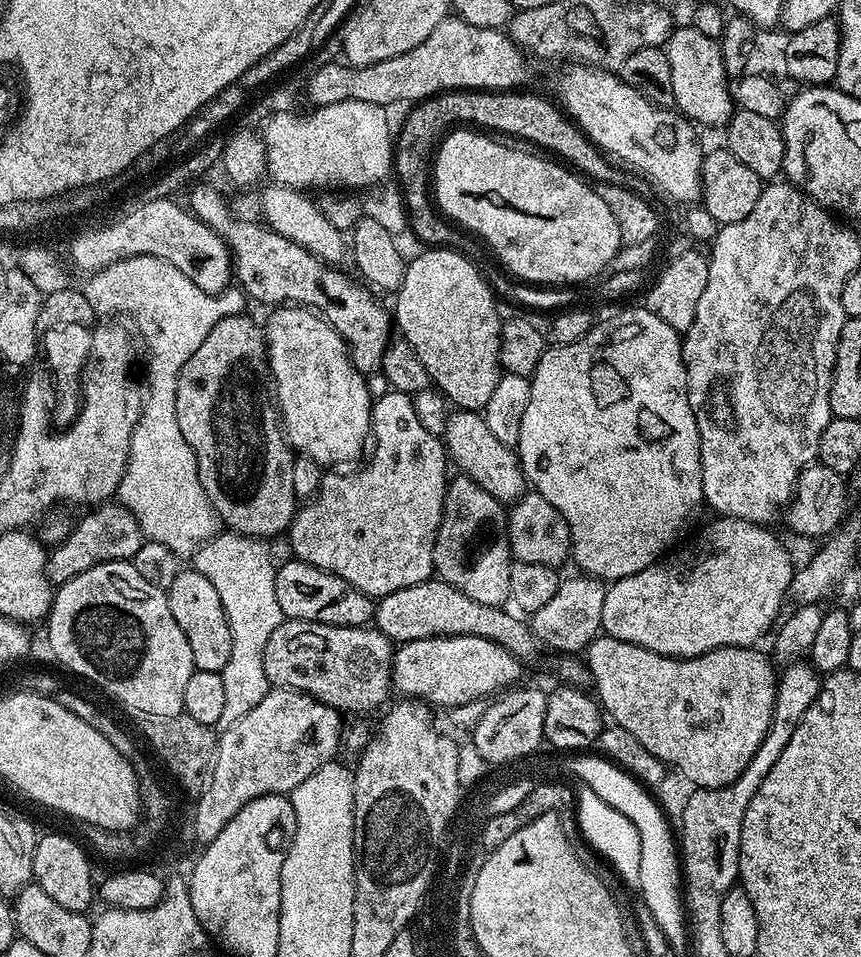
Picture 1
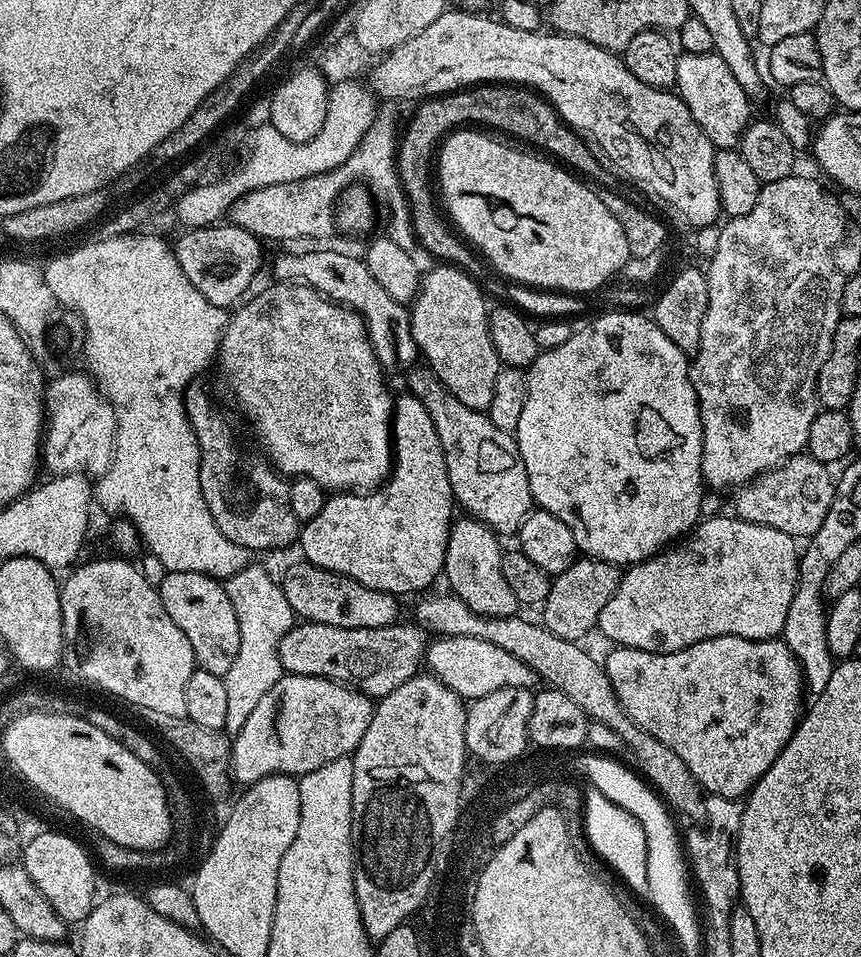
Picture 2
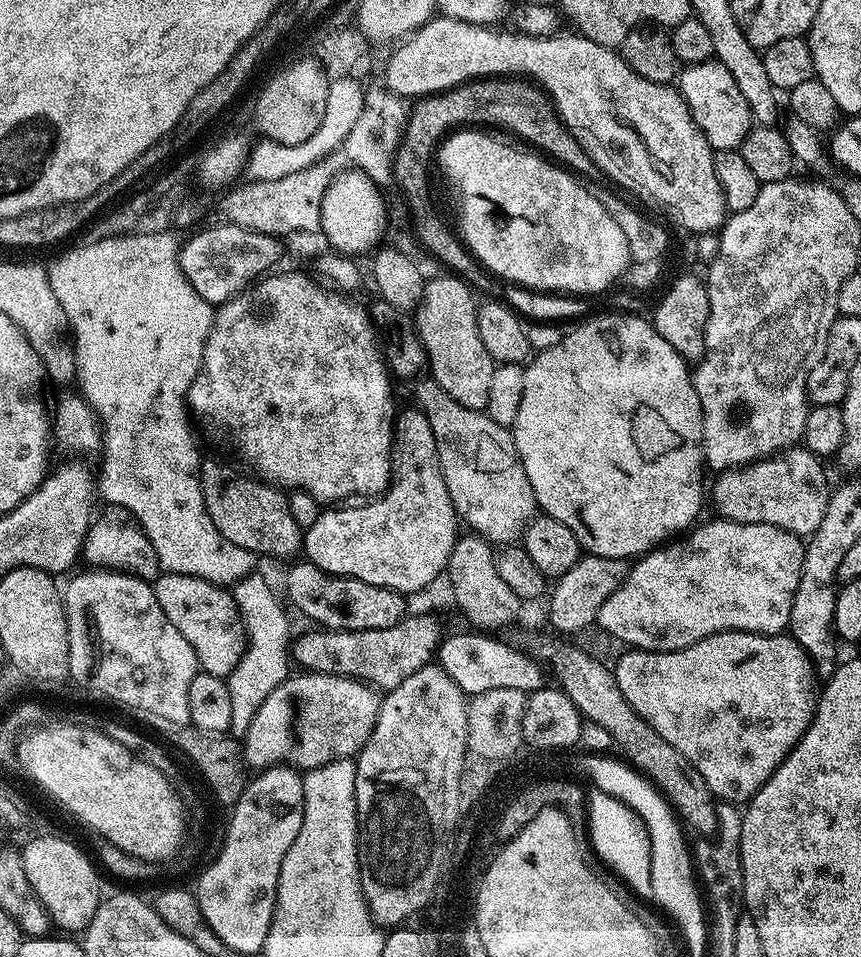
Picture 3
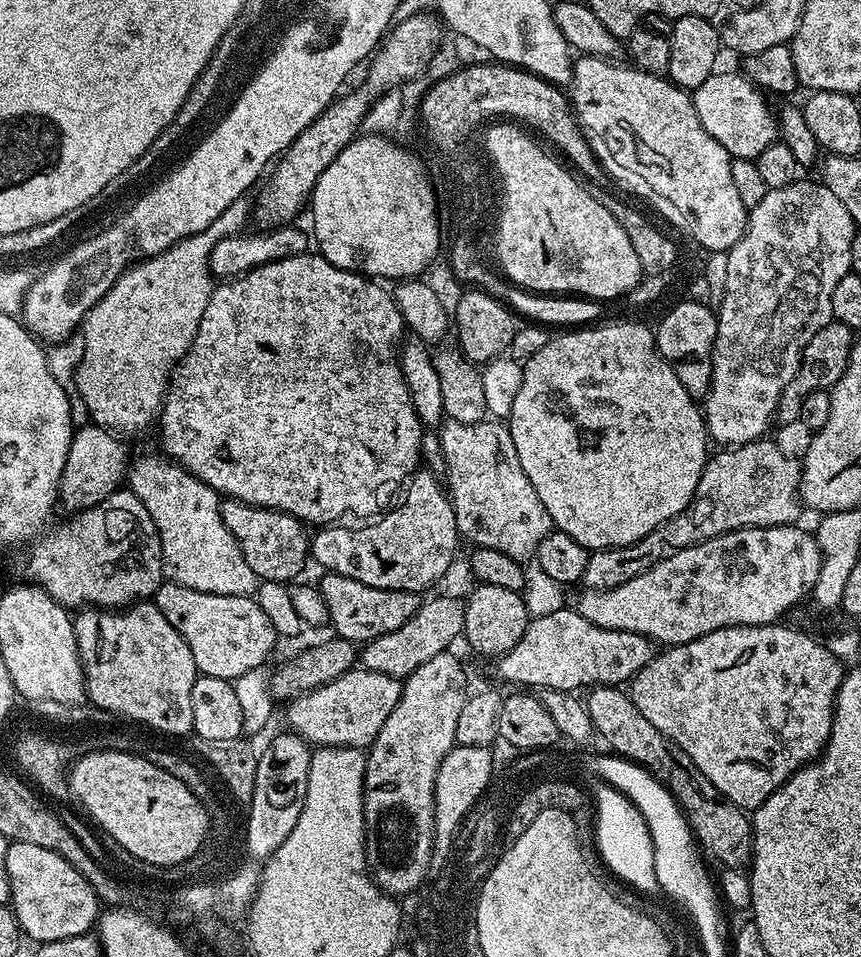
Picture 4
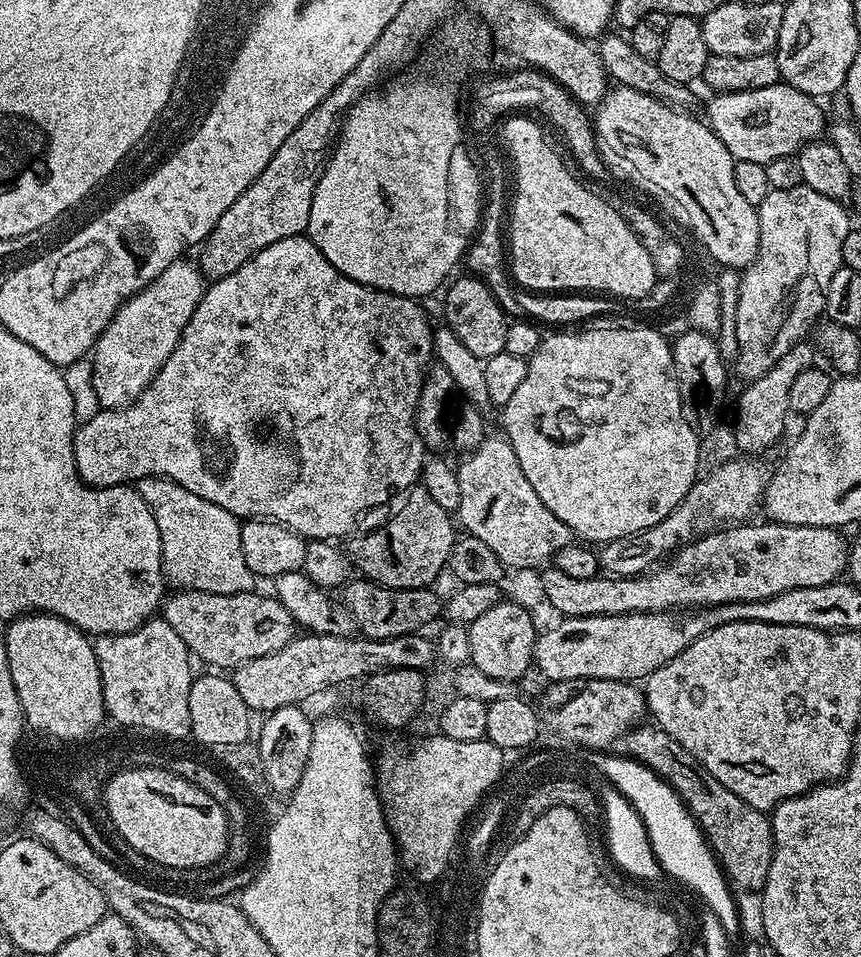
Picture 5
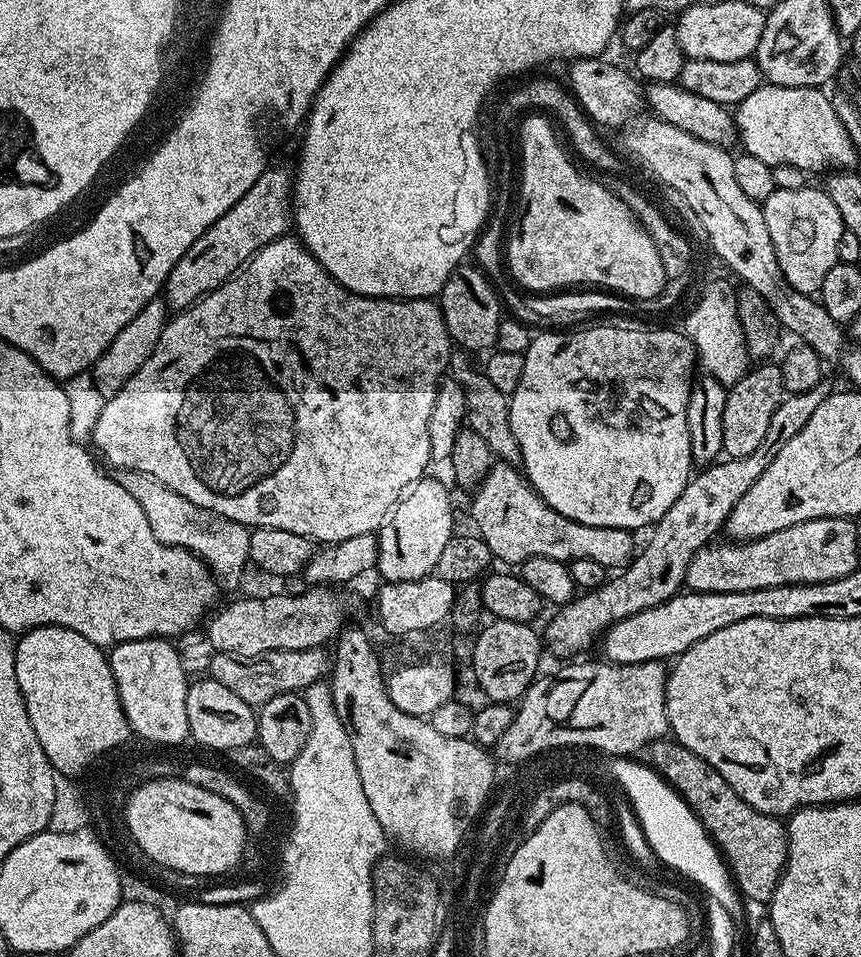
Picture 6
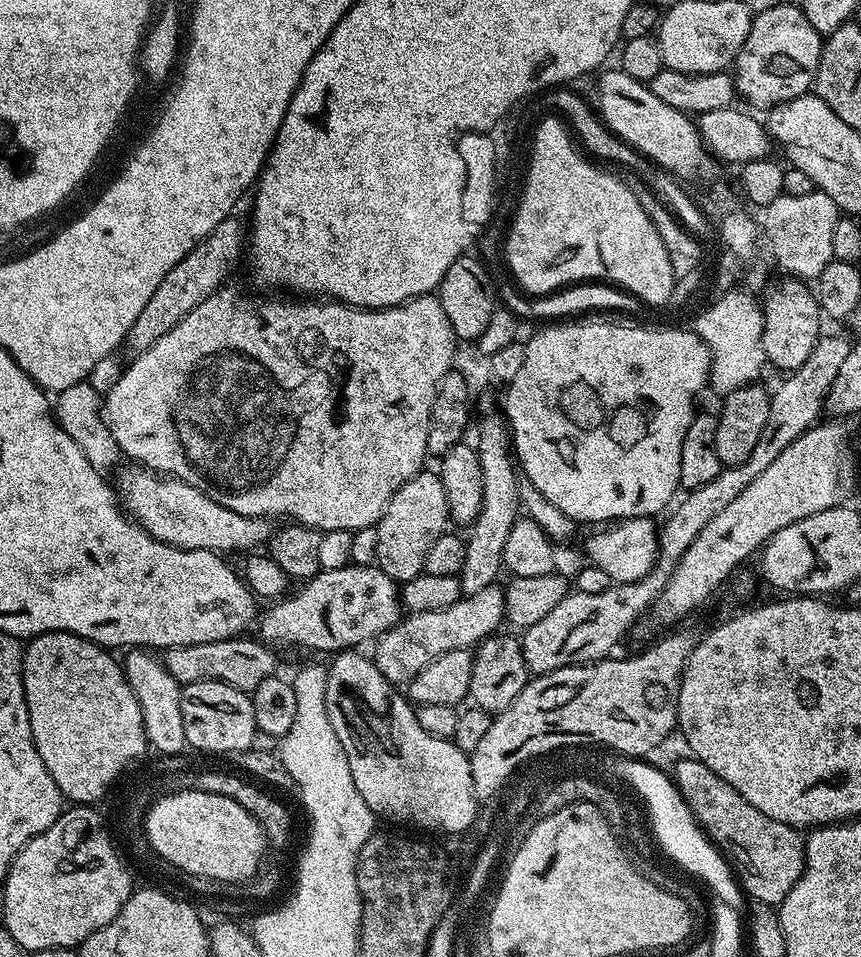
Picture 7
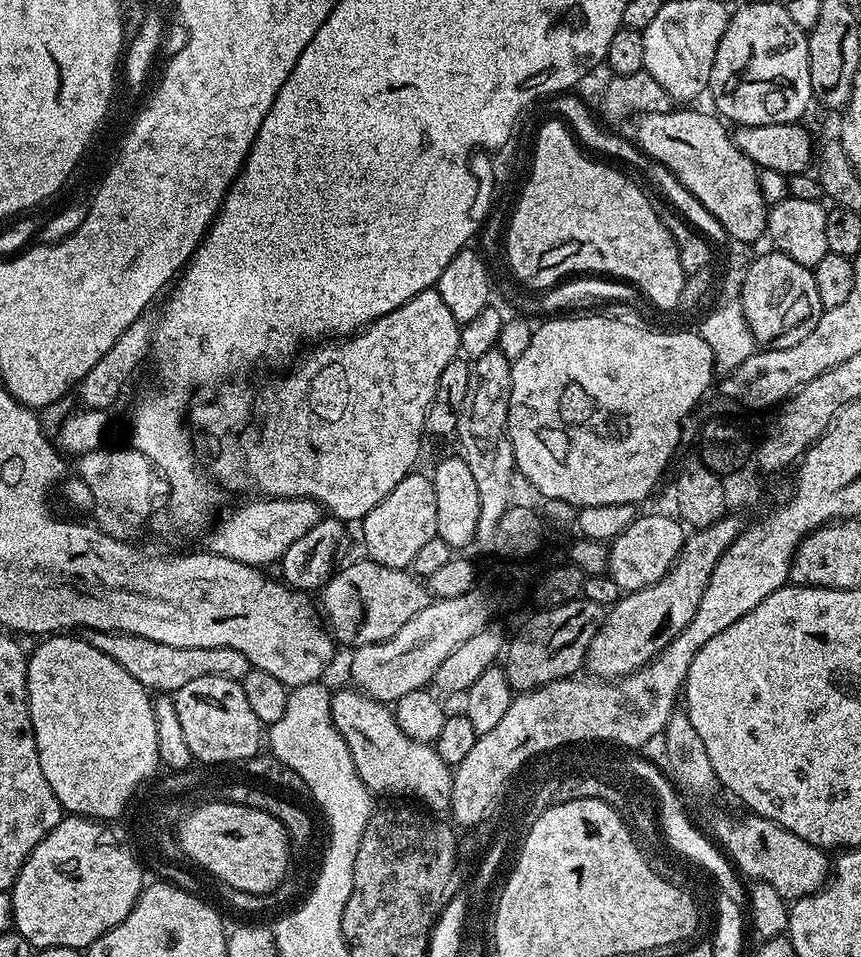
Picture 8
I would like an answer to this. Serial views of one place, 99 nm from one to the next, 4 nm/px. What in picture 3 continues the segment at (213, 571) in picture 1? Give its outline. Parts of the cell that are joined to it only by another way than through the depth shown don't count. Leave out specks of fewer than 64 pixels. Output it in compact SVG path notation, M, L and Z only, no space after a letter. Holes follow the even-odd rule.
M248 575L230 588L248 637L248 646L238 666L234 666L234 670L226 678L230 690L228 732L237 738L244 737L250 730L250 724L254 722L254 716L258 714L262 702L266 702L266 698L270 698L270 694L274 694L274 690L278 690L280 683L290 675L290 636L288 640L288 616L284 613L285 605L282 600L280 605L275 590L258 575Z

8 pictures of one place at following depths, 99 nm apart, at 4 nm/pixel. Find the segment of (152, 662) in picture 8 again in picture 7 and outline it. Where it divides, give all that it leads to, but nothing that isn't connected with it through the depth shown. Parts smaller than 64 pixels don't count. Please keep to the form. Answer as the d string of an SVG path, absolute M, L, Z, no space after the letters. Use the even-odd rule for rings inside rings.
M233 638L215 640L214 642L198 642L190 646L174 646L163 649L162 663L166 670L180 685L194 682L226 682L226 686L234 686L239 692L251 694L266 678L277 675L276 656L267 643L259 639Z

